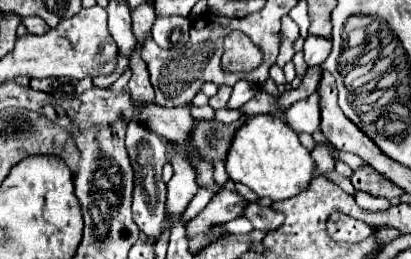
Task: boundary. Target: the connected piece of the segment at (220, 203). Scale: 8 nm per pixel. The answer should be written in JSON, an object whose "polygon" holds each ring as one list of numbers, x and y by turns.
{"polygon":[[221,188,219,194,215,194,215,198,207,204,207,208,201,214,197,214,191,222,187,222,185,226,187,240,213,228,219,222,227,222,241,216,243,208,245,208,245,200,237,192]]}

